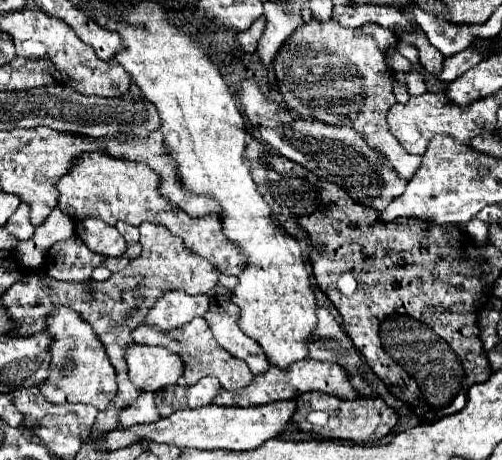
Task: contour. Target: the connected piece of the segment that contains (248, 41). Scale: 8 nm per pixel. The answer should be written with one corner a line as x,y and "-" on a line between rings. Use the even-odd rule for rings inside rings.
261,16
249,30
237,34
237,42
239,42
239,46
243,48
243,52
249,52
249,54
255,52
255,42
259,40
259,34
261,34
261,32
263,32
263,16

